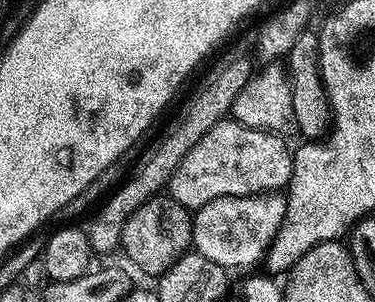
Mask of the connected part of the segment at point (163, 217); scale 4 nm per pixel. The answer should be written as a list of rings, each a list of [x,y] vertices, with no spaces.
[[[159,195],[150,198],[140,206],[124,223],[122,239],[120,242],[121,252],[126,252],[126,257],[142,273],[147,273],[151,279],[157,279],[174,266],[191,248],[194,240],[194,222],[191,210],[185,209],[180,203],[176,203],[169,195]]]

